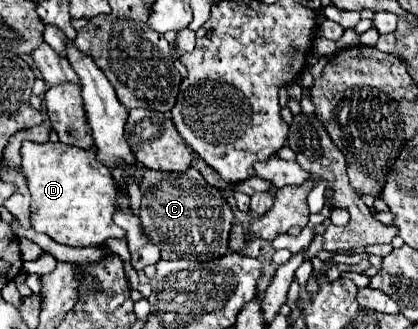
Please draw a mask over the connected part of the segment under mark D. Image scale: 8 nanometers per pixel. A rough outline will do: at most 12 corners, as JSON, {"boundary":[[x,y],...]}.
{"boundary":[[24,142],[32,228],[76,248],[124,238],[94,148]]}

